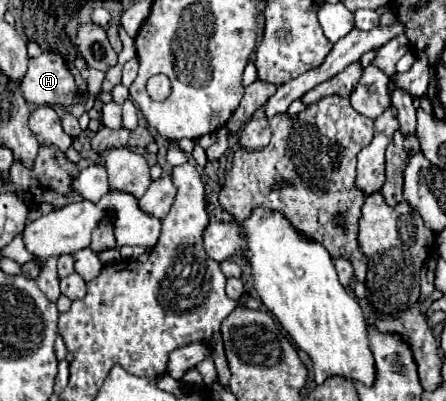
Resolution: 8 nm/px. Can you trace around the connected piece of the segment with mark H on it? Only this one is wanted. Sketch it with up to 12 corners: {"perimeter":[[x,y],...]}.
{"perimeter":[[58,53],[28,59],[18,85],[32,105],[72,105],[76,81]]}

